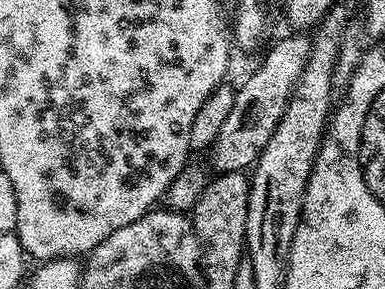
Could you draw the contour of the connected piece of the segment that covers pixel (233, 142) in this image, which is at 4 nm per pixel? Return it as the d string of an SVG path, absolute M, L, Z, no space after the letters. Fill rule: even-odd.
M290 32L287 35L270 51L265 51L266 59L259 64L258 71L234 91L236 104L232 104L232 112L228 112L228 120L224 120L220 128L220 136L216 136L208 151L210 162L218 174L249 171L257 163L260 152L264 152L264 144L272 140L272 132L276 132L280 116L284 116L284 108L292 96L294 84L304 72L310 55L310 38L305 33Z

